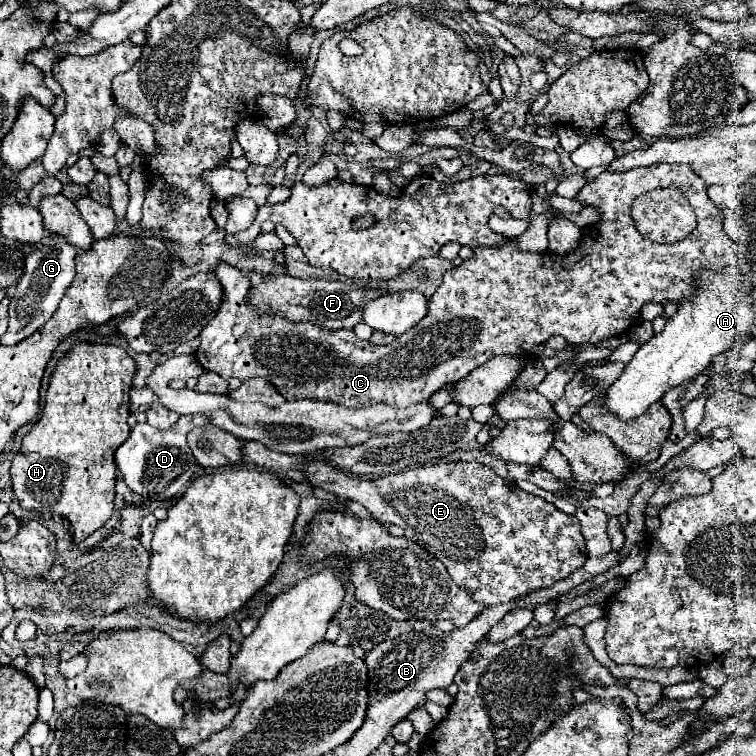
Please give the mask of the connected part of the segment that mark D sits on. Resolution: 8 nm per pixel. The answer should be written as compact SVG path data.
M182 415L172 427L172 431L160 431L152 427L150 423L138 423L132 431L130 437L116 449L116 467L126 481L126 485L148 499L154 501L168 501L176 497L192 479L198 463L186 443L186 433L194 427L206 425L208 419L204 415Z

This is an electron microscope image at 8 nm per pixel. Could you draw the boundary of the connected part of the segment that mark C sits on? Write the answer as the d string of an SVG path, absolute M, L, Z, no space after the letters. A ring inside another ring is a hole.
M656 163L650 167L636 167L622 173L606 171L600 173L592 183L586 183L582 187L582 191L578 193L578 201L582 201L584 205L594 205L602 211L602 219L594 225L594 229L598 231L598 239L582 237L580 247L564 257L548 253L522 253L514 247L510 239L506 239L506 243L500 247L476 247L472 259L462 261L460 267L454 267L444 275L442 285L430 297L428 315L416 327L396 337L396 341L390 345L372 345L370 341L358 339L354 331L324 331L314 323L292 323L284 317L258 315L252 307L244 303L244 297L250 289L248 275L222 261L214 269L224 287L222 305L214 319L202 329L200 347L194 355L206 371L214 371L224 379L236 377L244 381L250 377L264 377L288 401L334 401L346 407L368 407L384 401L398 407L408 407L412 403L428 399L446 383L464 379L472 369L484 365L494 355L516 355L522 359L532 359L534 347L538 343L546 343L552 335L562 335L568 343L598 343L608 337L620 335L640 319L640 307L644 303L680 303L684 297L692 295L692 281L700 267L722 269L728 265L730 239L722 229L722 213L708 197L706 183L688 165ZM658 187L680 189L688 197L688 203L698 217L696 229L682 241L670 245L660 245L644 239L636 231L630 213L636 197Z

